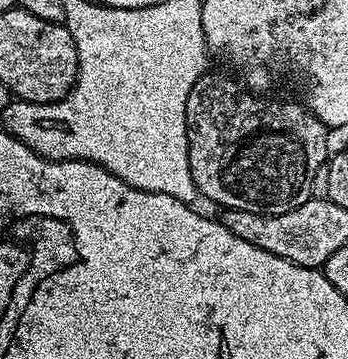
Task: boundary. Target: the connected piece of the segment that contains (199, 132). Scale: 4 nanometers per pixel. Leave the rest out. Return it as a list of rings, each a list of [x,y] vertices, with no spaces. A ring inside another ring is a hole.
[[[205,73],[198,80],[186,101],[190,173],[201,196],[217,203],[220,209],[230,211],[277,215],[290,213],[290,209],[298,209],[307,199],[313,198],[314,177],[321,174],[330,158],[329,128],[318,121],[318,117],[314,117],[303,102],[287,103],[284,99],[263,99],[256,95],[260,93],[245,89],[239,82],[236,84],[224,75],[212,74]]]

